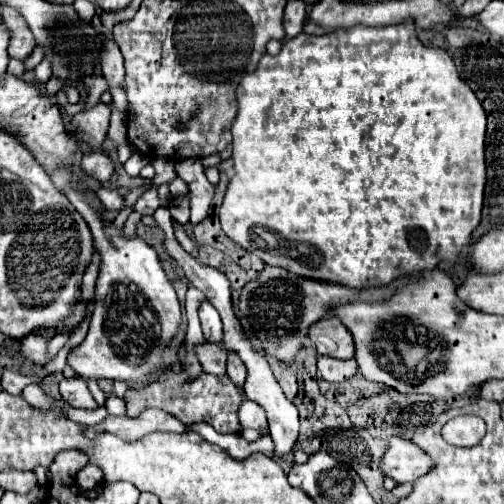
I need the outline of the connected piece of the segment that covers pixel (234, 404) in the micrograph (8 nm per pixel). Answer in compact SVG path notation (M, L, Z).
M167 366L161 376L151 380L145 388L133 390L129 388L125 394L125 406L127 406L127 416L137 418L143 410L149 408L161 408L175 418L179 418L185 424L193 422L209 422L217 432L241 432L239 424L239 406L243 404L243 390L237 388L227 374L215 376L215 374L199 374L197 378L191 378L183 372L183 366L175 372L173 366Z

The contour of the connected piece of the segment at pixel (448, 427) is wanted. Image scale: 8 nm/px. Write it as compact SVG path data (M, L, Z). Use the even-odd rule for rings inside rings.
M457 416L443 426L442 436L453 446L475 446L485 436L485 422L479 416Z

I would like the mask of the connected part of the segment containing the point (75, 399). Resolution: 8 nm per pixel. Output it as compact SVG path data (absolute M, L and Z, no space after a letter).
M81 376L63 378L59 382L59 390L61 390L63 400L73 408L97 408L97 402L93 400L87 388L87 380Z

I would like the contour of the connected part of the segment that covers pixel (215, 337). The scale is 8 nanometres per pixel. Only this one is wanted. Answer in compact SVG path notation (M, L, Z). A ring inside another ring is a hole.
M203 302L201 310L199 310L199 318L201 318L205 340L209 340L209 342L223 348L223 342L221 342L223 328L221 328L221 318L219 318L217 310L213 310L213 306L209 302Z

